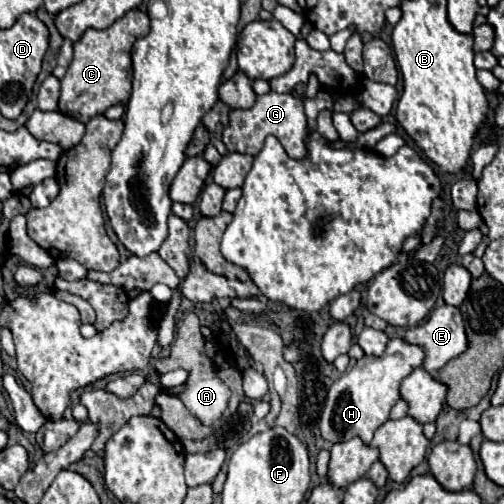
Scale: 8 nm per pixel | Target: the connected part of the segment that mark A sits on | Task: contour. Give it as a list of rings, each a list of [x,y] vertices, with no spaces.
[[[189,313],[189,315],[183,319],[183,323],[179,325],[179,331],[177,331],[177,339],[175,339],[175,343],[171,345],[169,355],[157,359],[155,369],[157,369],[157,373],[167,373],[167,371],[175,371],[175,369],[185,369],[185,371],[189,373],[185,389],[180,394],[171,395],[183,401],[183,405],[189,409],[189,413],[191,413],[193,417],[197,417],[203,425],[211,427],[215,421],[219,421],[219,417],[221,417],[223,411],[227,409],[231,391],[229,391],[229,387],[217,377],[217,367],[215,367],[215,363],[213,363],[213,361],[209,363],[209,357],[207,357],[207,353],[205,353],[205,337],[203,337],[201,331],[199,331],[199,319],[197,319],[195,313]]]

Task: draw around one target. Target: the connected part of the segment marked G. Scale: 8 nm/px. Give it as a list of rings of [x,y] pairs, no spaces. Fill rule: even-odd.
[[[269,91],[257,97],[257,103],[251,109],[233,109],[229,115],[229,125],[223,131],[223,143],[229,153],[247,153],[257,155],[265,143],[267,135],[275,135],[291,159],[307,157],[307,117],[303,111],[303,99],[293,93],[275,93]]]

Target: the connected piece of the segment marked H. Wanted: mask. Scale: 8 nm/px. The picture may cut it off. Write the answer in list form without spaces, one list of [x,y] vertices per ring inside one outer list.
[[[391,339],[385,353],[381,357],[365,355],[357,361],[357,365],[345,371],[329,389],[327,401],[321,413],[319,429],[321,437],[329,443],[349,441],[351,437],[361,437],[365,445],[371,443],[373,433],[389,419],[391,407],[399,401],[399,383],[421,365],[425,353],[417,349],[417,345],[405,345],[401,339]]]

